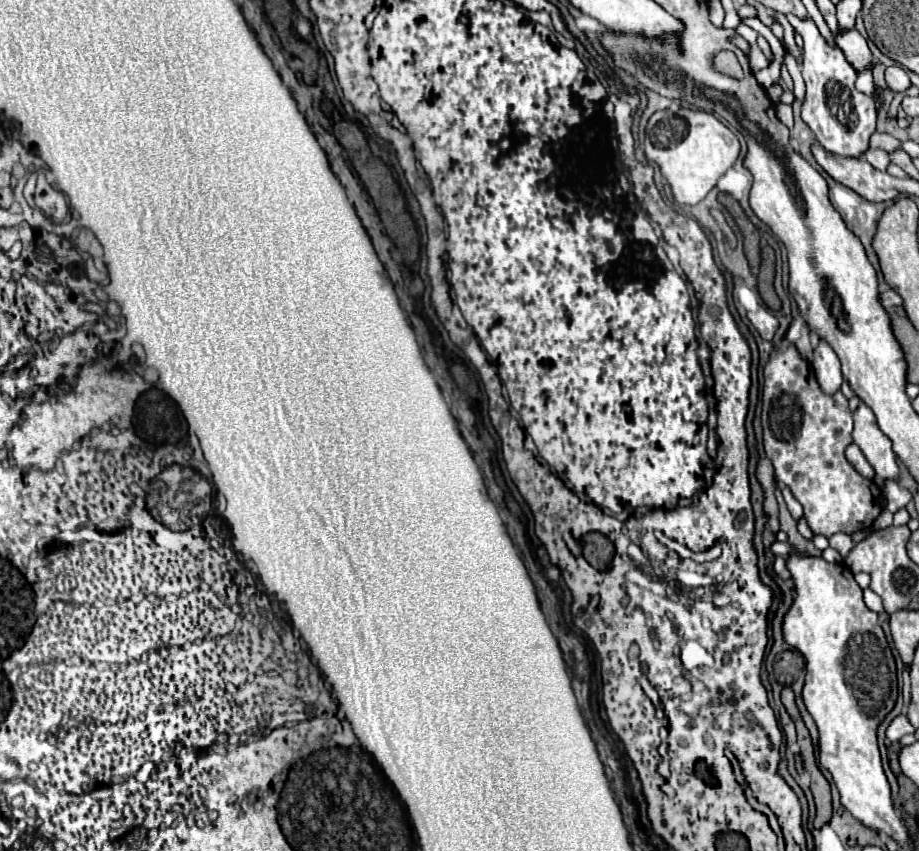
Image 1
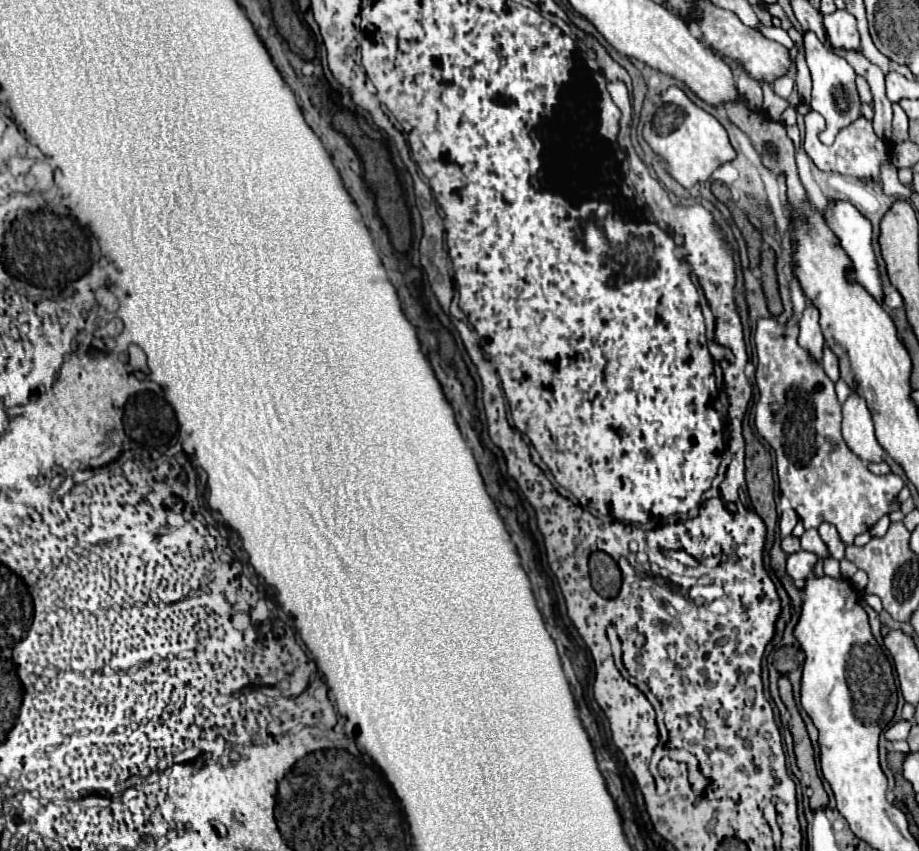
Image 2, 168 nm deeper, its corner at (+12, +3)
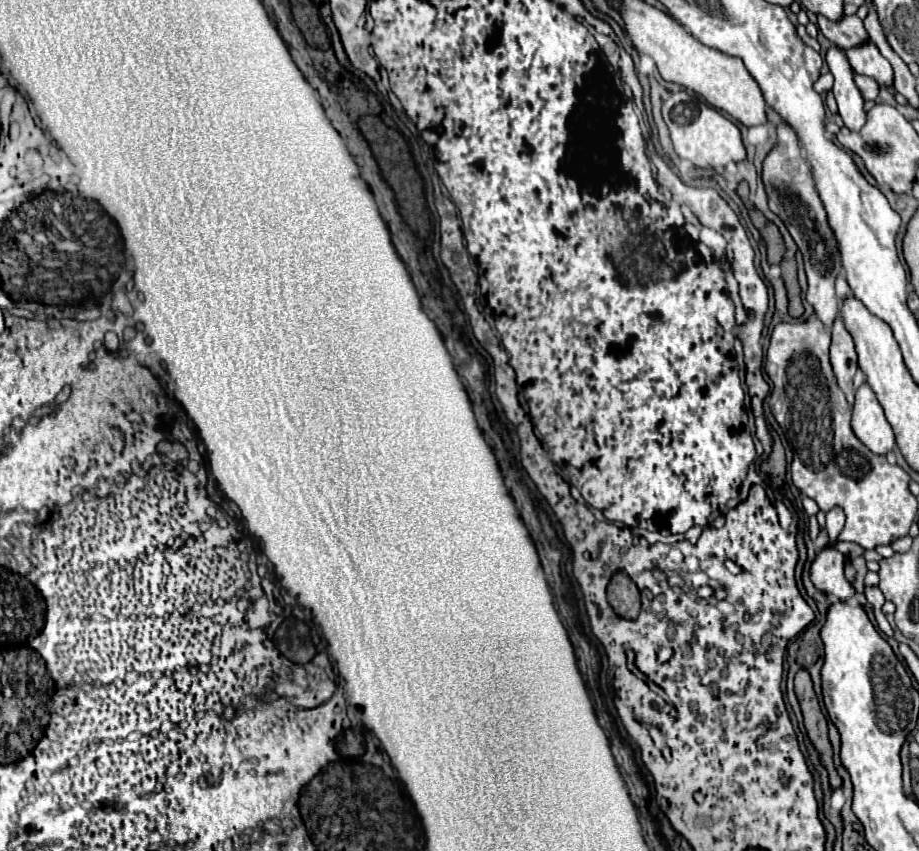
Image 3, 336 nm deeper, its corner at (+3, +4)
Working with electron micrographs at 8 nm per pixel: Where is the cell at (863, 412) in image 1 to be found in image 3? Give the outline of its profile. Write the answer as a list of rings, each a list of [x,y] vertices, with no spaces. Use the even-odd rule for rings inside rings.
[[[863,384],[855,394],[851,426],[855,436],[875,454],[887,454],[895,446],[893,430],[869,384]]]

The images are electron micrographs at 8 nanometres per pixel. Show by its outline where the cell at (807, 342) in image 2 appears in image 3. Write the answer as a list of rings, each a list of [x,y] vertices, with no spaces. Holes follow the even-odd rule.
[[[769,108],[767,110],[771,122],[777,126],[777,142],[763,160],[763,184],[769,198],[769,210],[775,212],[783,224],[787,226],[789,234],[793,236],[795,244],[799,246],[805,262],[805,272],[809,280],[807,290],[807,302],[815,308],[815,314],[825,326],[831,326],[837,318],[837,296],[835,296],[835,278],[841,272],[841,256],[839,246],[835,240],[835,234],[831,232],[831,226],[827,222],[827,212],[823,208],[823,202],[815,190],[815,182],[811,176],[811,168],[807,166],[805,158],[799,150],[799,140],[791,126],[783,124],[779,116]]]

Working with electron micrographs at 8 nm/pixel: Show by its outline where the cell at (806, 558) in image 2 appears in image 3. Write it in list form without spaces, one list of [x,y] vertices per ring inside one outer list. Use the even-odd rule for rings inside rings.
[[[825,548],[817,554],[813,566],[811,566],[811,580],[813,584],[831,594],[835,600],[847,602],[849,598],[855,596],[855,588],[851,582],[845,578],[845,562],[847,556],[841,560],[841,552],[835,548]]]

